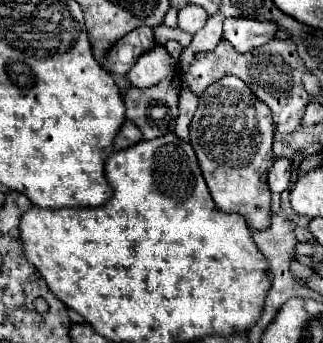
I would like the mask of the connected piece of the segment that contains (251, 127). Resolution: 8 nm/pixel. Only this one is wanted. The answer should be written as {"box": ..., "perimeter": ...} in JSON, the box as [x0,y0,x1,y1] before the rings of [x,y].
{"box":[189,76,273,230],"perimeter":[[[225,76],[211,84],[199,98],[189,130],[191,146],[195,148],[217,208],[245,216],[247,226],[253,230],[265,230],[271,220],[267,170],[273,166],[273,120],[267,104],[263,104],[243,80]]]}

